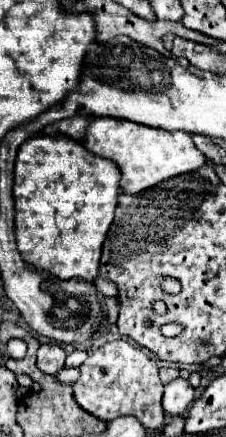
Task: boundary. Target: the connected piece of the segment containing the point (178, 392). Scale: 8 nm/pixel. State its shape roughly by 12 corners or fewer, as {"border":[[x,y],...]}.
{"border":[[176,377],[164,387],[166,413],[182,415],[194,401],[188,379]]}

